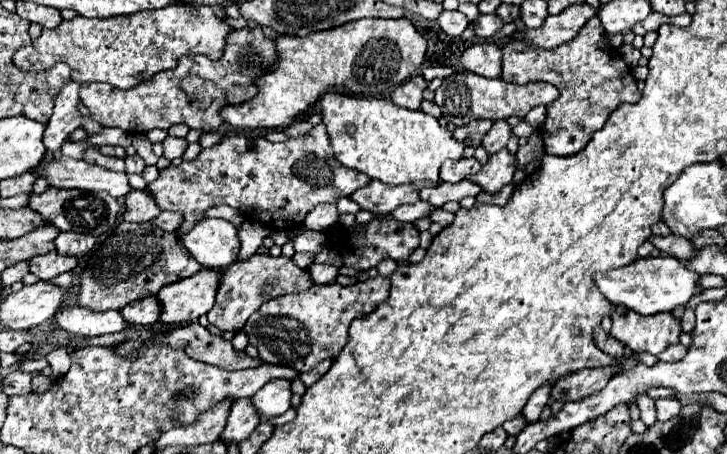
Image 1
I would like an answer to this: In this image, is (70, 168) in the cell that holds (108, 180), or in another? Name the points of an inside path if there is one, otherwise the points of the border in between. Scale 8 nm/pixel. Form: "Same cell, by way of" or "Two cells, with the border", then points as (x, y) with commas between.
Same cell, by way of (88, 175)

